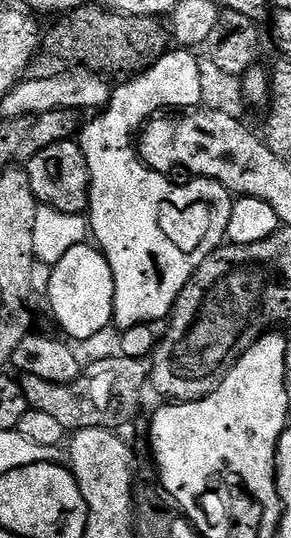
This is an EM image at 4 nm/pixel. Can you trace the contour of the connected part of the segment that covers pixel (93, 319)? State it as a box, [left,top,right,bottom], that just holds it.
[46,244,114,342]

